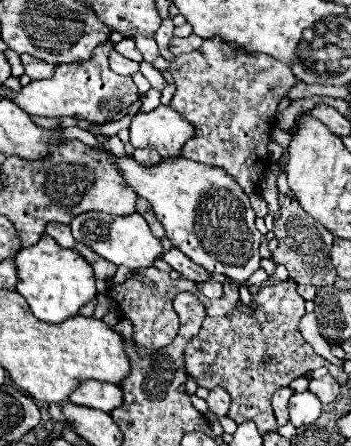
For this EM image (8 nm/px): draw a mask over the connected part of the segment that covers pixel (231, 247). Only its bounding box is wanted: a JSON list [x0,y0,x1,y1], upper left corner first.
[106,151,262,283]

